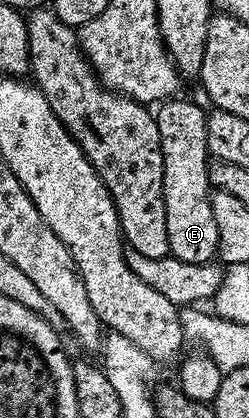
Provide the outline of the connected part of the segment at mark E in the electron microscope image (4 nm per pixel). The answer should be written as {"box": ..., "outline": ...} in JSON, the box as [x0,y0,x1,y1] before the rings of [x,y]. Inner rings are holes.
{"box":[158,100,220,264],"outline":[[[169,100],[159,107],[158,121],[164,153],[164,199],[166,226],[170,228],[171,257],[186,264],[215,263],[220,253],[218,220],[214,220],[208,114],[192,102]]]}

